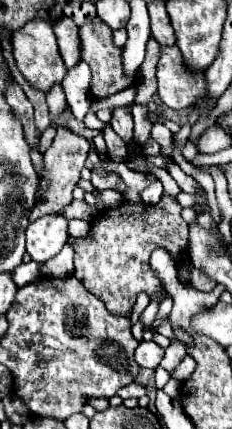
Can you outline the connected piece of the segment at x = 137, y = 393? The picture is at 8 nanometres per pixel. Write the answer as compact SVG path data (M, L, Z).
M131 383L131 385L127 385L125 389L117 391L117 395L119 395L121 399L127 399L127 397L135 397L135 399L139 399L139 397L145 395L145 387L143 387L143 385L137 385L137 383Z

